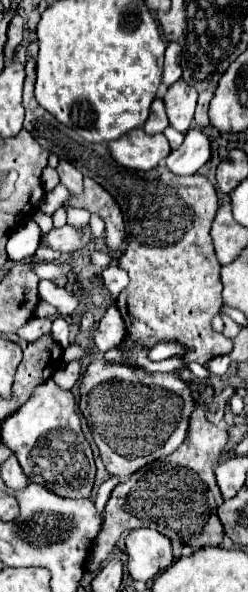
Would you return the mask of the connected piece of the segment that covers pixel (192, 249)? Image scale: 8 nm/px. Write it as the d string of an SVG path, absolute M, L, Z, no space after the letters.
M26 62L26 82L24 82L24 108L26 108L26 120L24 128L30 130L38 142L48 148L50 152L64 156L70 164L74 164L84 176L96 178L98 184L102 184L118 202L118 206L124 212L124 222L126 222L126 250L118 258L118 266L124 268L130 276L130 284L124 288L120 298L116 300L124 324L126 324L126 338L124 346L126 350L132 350L136 346L142 348L152 348L158 342L178 342L184 348L188 348L186 354L176 356L180 360L188 362L198 362L206 364L216 356L224 356L232 352L232 340L226 336L220 336L212 330L212 316L220 310L222 306L222 282L220 282L220 262L216 258L216 250L212 244L210 236L210 226L218 210L218 196L212 186L212 182L204 176L192 174L192 176L178 176L170 172L164 164L156 166L154 170L142 172L142 170L126 170L118 166L108 148L104 144L88 144L74 130L68 126L62 126L54 116L48 114L48 110L42 110L40 104L36 102L34 96L34 82L36 82L36 72L34 72L34 62Z

